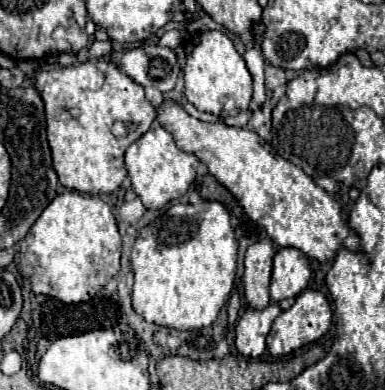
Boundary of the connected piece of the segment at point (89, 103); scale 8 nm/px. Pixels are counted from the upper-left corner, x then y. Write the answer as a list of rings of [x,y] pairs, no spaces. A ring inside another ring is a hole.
[[[99,59],[51,71],[35,71],[33,79],[45,103],[47,141],[59,183],[89,195],[109,195],[119,189],[127,177],[123,163],[125,149],[149,131],[155,121],[155,107],[145,99],[143,87],[117,69],[115,63]],[[115,121],[135,121],[139,127],[137,131],[129,131],[125,139],[117,139],[111,135]]]

